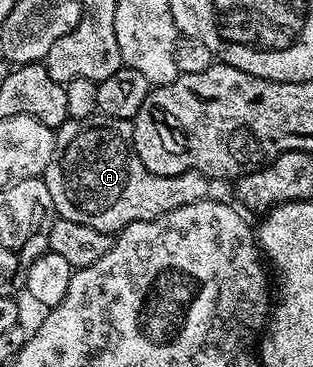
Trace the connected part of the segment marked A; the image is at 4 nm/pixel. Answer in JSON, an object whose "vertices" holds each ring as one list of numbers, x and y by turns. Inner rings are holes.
{"vertices":[[95,114,83,120,67,118,56,130,52,162,48,162,44,179,48,194,52,194,54,211,68,222,80,222,101,232,117,234,130,224,154,220,180,206,192,206,211,195,211,181,203,172,181,172,161,176,144,166,134,149,134,126,129,120,117,120]]}

